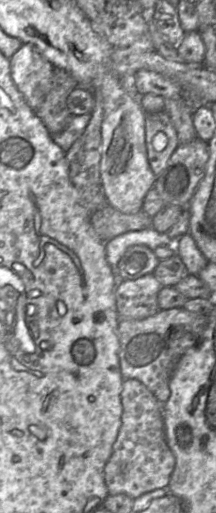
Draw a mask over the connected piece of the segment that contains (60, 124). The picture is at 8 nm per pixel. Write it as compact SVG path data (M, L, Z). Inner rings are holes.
M54 68L51 89L36 111L51 135L62 132L75 116L67 107L67 98L77 87L78 82L70 73Z

